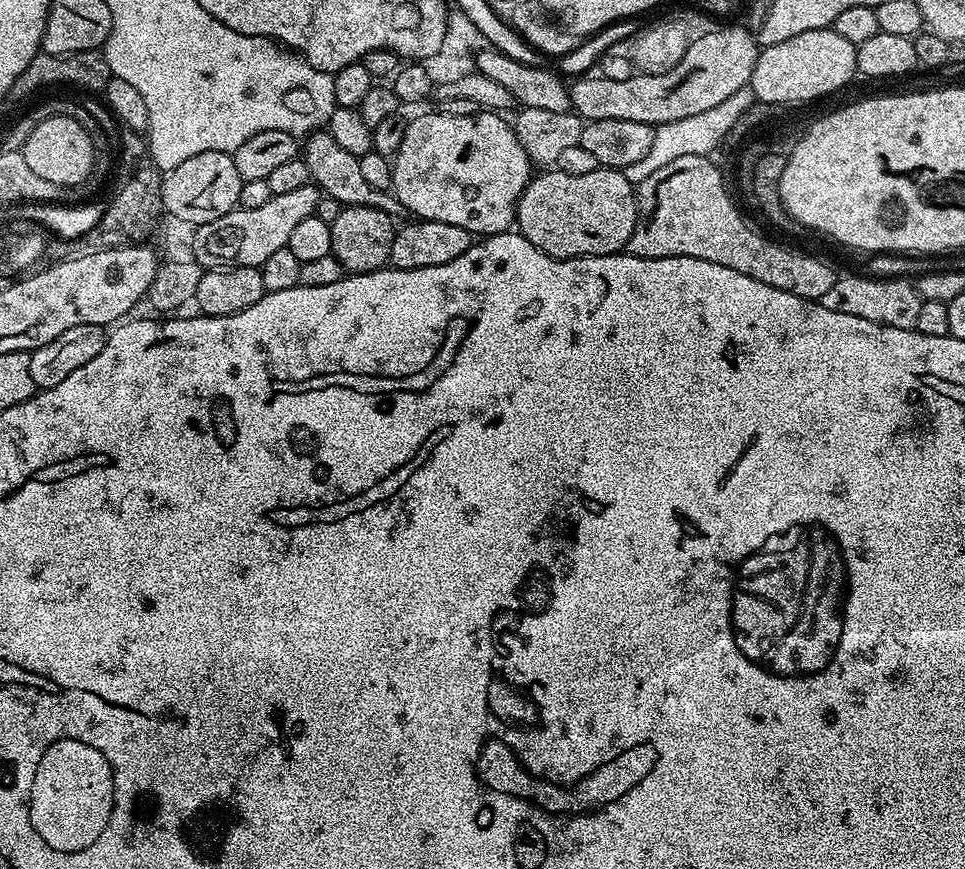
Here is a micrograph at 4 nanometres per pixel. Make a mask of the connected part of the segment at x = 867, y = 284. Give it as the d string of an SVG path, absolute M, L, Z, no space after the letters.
M871 274L863 275L837 275L834 286L830 286L826 294L822 294L818 303L826 306L826 310L838 310L838 314L866 318L866 322L915 329L918 322L918 310L922 310L922 299L915 283L908 278L877 278Z

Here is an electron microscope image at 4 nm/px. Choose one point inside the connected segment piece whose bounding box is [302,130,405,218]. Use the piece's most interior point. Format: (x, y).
(336, 172)

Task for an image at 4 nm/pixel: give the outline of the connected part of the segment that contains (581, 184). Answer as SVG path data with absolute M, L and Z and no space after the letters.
M592 166L589 172L552 172L556 170L544 170L541 174L533 175L524 188L524 193L520 196L520 201L516 204L515 223L521 236L525 236L538 250L550 254L555 260L569 260L575 256L615 256L623 253L627 249L630 238L634 234L636 225L636 188L624 177L623 171L619 168L601 168Z

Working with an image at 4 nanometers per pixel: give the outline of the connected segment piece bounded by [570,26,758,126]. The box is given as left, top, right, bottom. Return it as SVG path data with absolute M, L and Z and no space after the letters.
M747 27L716 28L713 32L701 31L699 38L686 50L682 62L674 66L666 74L642 76L628 74L625 80L611 80L608 76L585 75L576 78L570 84L570 108L581 120L601 120L602 118L626 118L626 122L646 122L653 126L666 122L678 122L678 118L691 118L693 114L702 114L702 110L711 110L718 102L730 98L734 90L749 87L752 71L756 65L758 45Z

